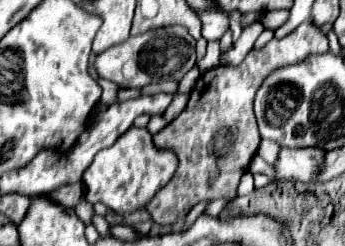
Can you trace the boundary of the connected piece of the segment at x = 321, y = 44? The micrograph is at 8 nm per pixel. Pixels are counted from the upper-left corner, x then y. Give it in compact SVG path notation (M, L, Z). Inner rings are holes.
M311 21L301 23L285 39L271 39L263 49L253 49L237 67L215 67L203 73L189 95L187 107L163 131L153 137L157 149L169 147L177 159L177 171L169 183L145 205L157 225L173 225L185 217L197 203L225 197L229 203L237 197L237 185L259 147L259 129L253 115L253 99L267 73L299 63L307 55L327 53L329 41Z

